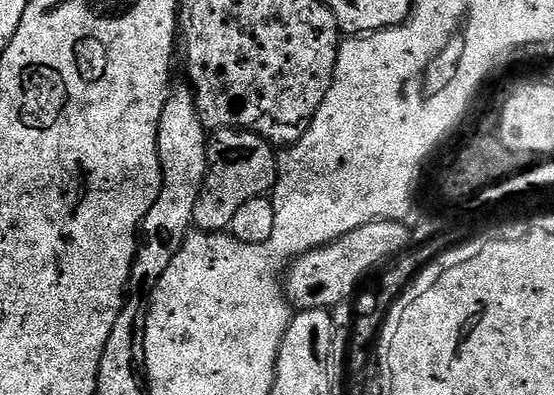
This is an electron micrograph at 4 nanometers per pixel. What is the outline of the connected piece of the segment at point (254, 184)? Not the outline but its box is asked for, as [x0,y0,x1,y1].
[194,130,278,232]

